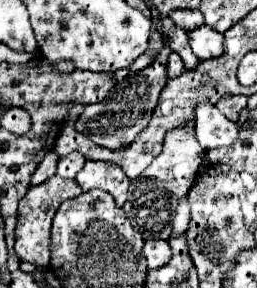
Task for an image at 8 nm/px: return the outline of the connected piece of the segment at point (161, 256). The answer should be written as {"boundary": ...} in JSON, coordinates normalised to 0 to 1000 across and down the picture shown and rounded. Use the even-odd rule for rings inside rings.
{"boundary":[[[572,833],[556,854],[556,896],[572,931],[626,931],[665,903],[665,868],[642,833]]]}

